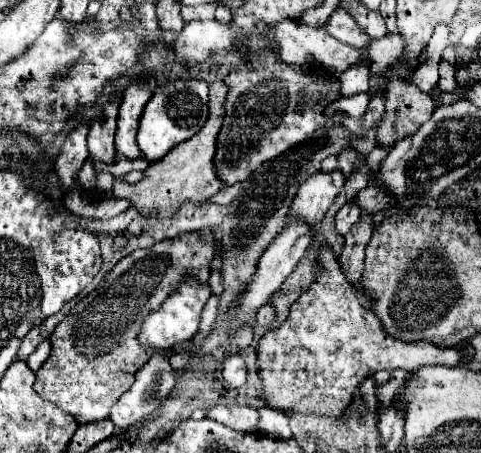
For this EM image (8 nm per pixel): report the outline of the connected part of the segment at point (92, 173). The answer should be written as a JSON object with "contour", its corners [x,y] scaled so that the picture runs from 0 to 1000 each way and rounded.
{"contour":[[[181,351],[177,355],[177,364],[168,369],[168,377],[164,377],[164,404],[168,404],[168,413],[173,417],[185,417],[185,413],[198,413],[198,395],[202,395],[202,377],[193,373],[193,364],[189,364],[189,355]]]}

